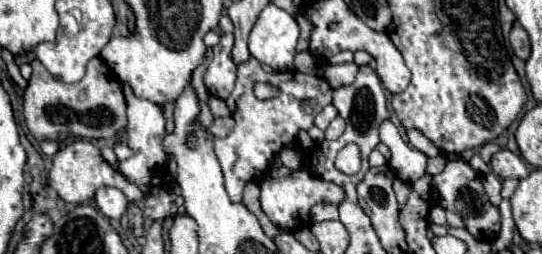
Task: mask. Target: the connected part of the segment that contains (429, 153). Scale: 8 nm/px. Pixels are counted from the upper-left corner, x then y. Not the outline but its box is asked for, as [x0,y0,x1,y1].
[407,130,439,158]

